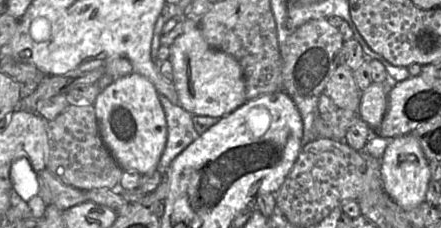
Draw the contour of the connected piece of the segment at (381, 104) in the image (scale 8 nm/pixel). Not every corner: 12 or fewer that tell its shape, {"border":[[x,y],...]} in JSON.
{"border":[[397,81],[372,82],[361,93],[358,113],[377,130]]}

